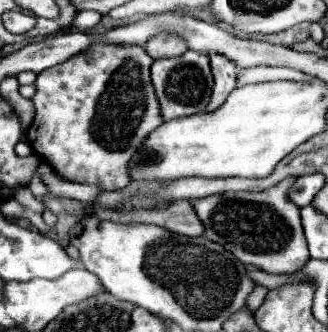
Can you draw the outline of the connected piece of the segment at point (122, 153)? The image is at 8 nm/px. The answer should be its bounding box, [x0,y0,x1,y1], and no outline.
[27,42,163,192]

